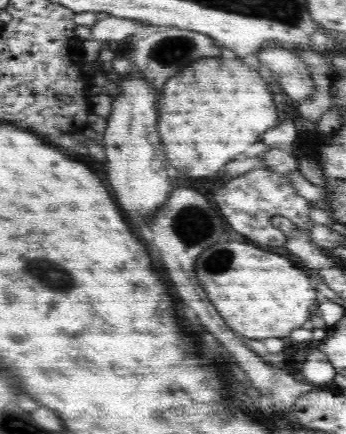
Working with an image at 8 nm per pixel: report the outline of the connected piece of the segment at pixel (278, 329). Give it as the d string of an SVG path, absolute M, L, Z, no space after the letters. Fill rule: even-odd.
M215 243L207 248L197 258L195 263L195 275L203 289L207 289L207 297L211 303L215 303L215 309L225 319L225 323L239 333L241 337L249 339L269 339L269 337L287 337L293 329L301 327L305 321L309 321L309 307L315 303L315 287L311 285L311 277L301 266L295 267L289 259L267 253L257 249L249 243Z

